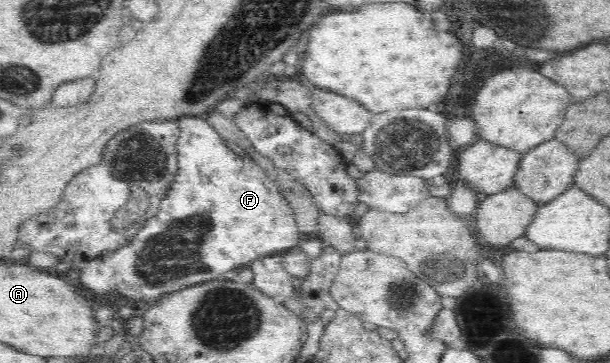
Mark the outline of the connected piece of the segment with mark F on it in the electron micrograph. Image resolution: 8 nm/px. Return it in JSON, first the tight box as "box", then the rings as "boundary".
{"box":[80,115,306,303],"boundary":[[[189,115],[178,118],[177,122],[180,129],[180,135],[176,145],[178,151],[178,172],[175,174],[165,197],[159,203],[157,215],[151,217],[151,219],[142,220],[139,223],[136,227],[136,237],[126,247],[89,260],[80,268],[81,282],[87,289],[91,289],[95,293],[117,293],[117,295],[122,295],[129,302],[155,303],[162,298],[163,294],[170,294],[171,292],[187,288],[189,285],[197,285],[197,283],[205,283],[205,281],[217,279],[217,275],[221,275],[225,271],[233,271],[239,268],[239,266],[247,267],[255,259],[263,256],[284,253],[287,250],[296,248],[299,243],[303,243],[303,240],[305,240],[306,236],[296,223],[296,217],[289,202],[280,194],[275,182],[266,175],[263,167],[259,166],[247,155],[239,156],[235,154],[234,150],[227,148],[223,142],[223,137],[213,127],[210,127],[210,122],[206,116]]]}

